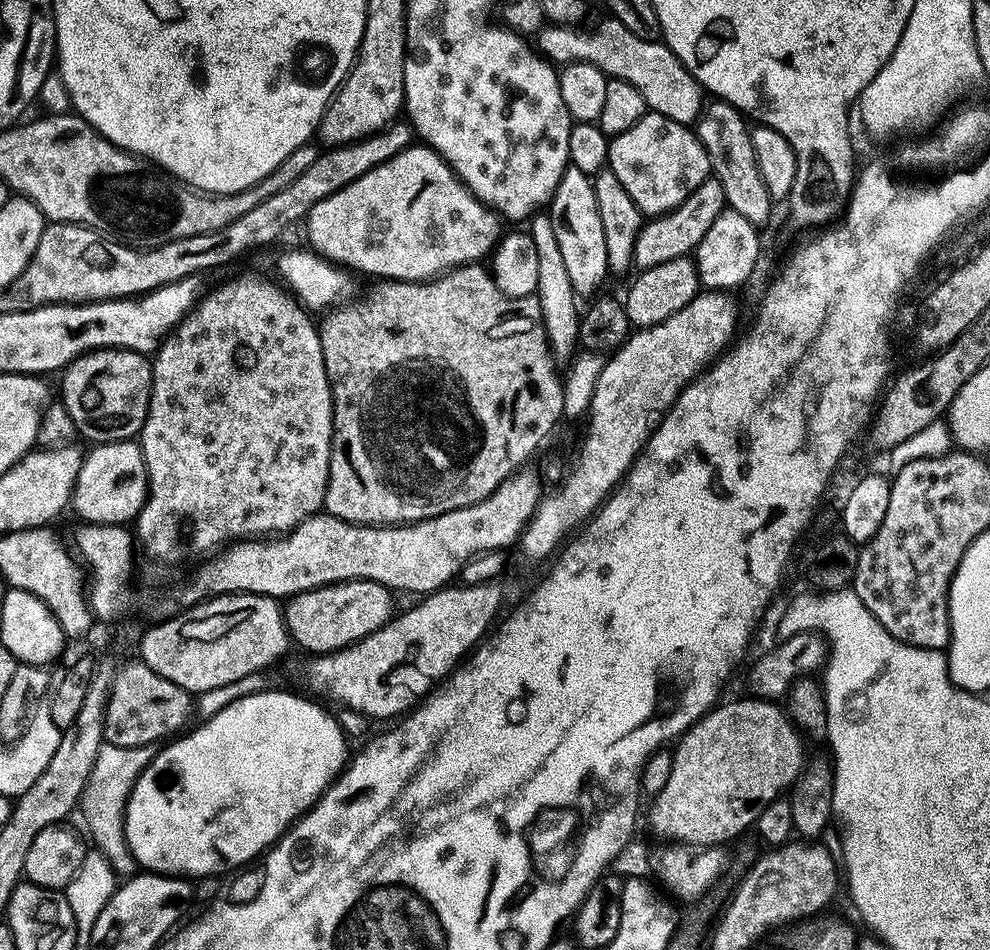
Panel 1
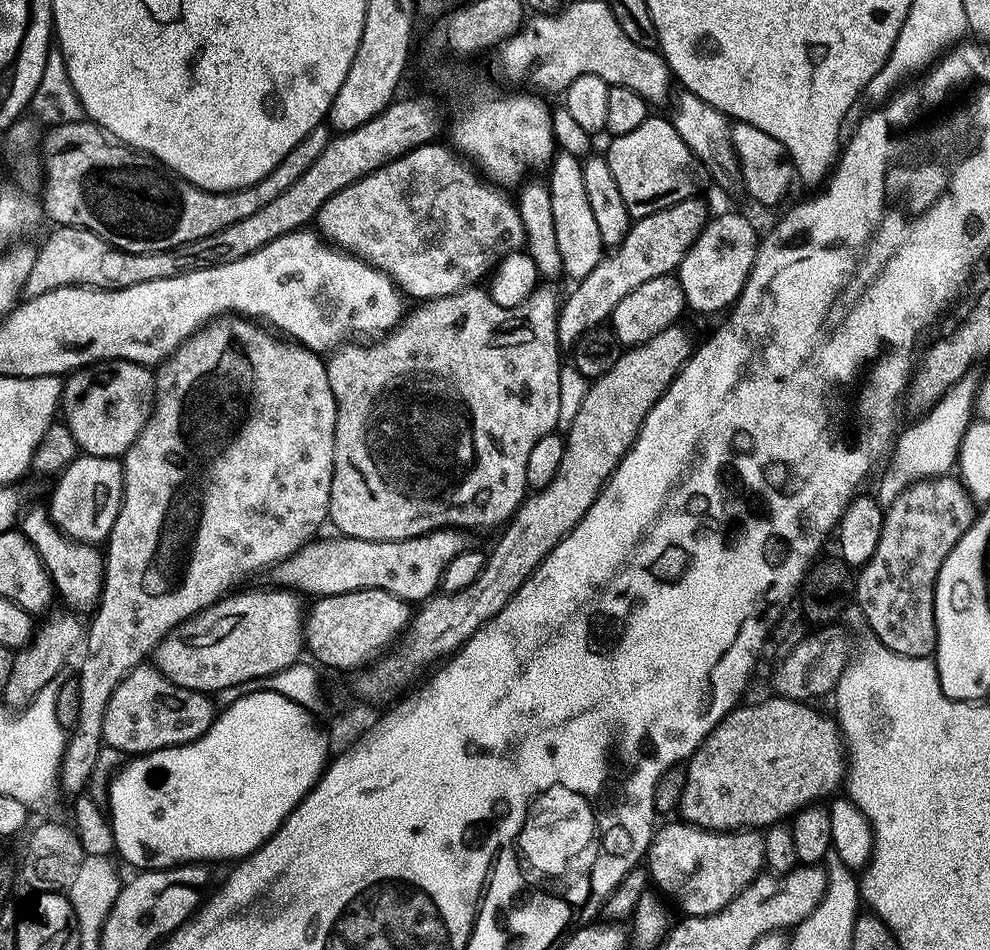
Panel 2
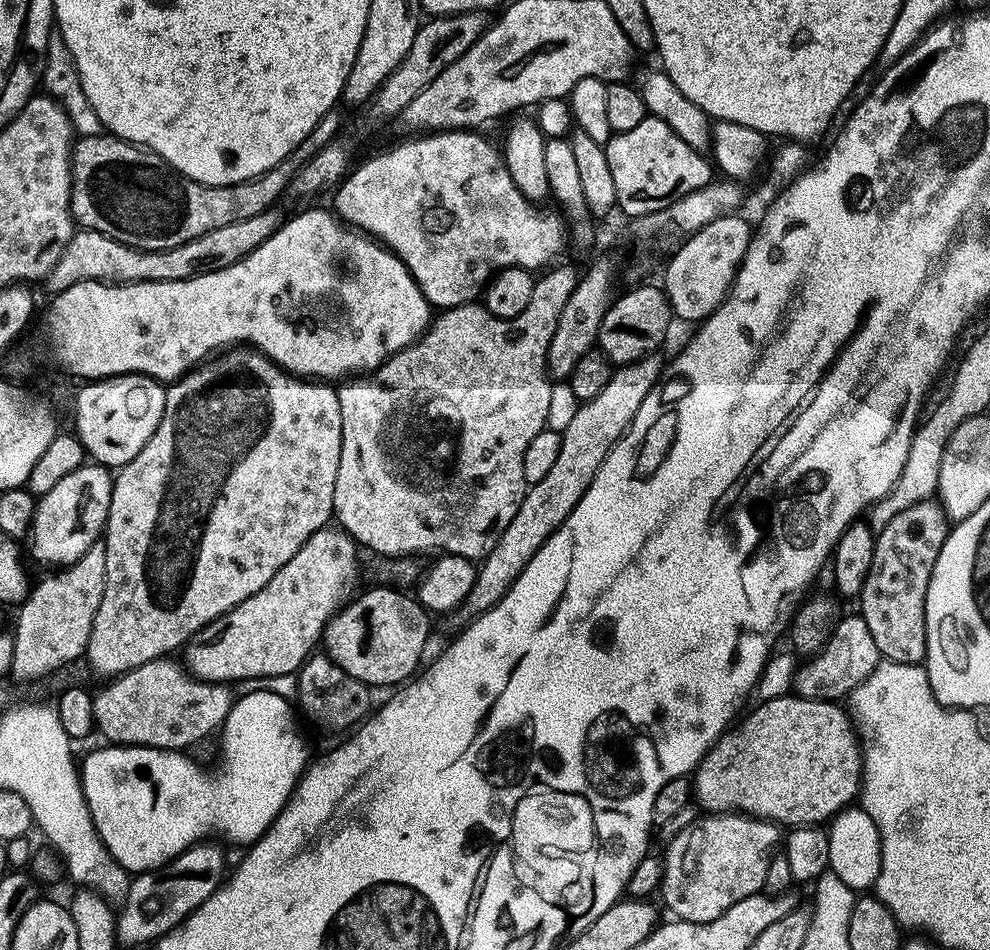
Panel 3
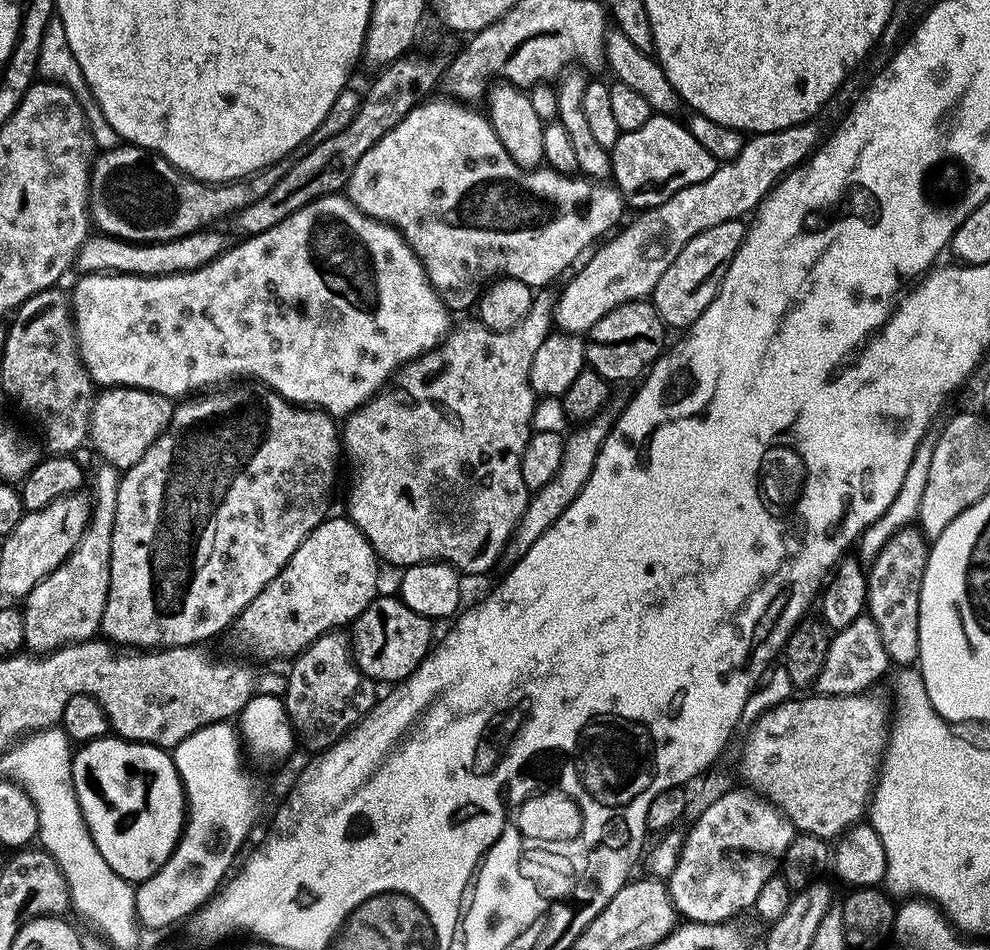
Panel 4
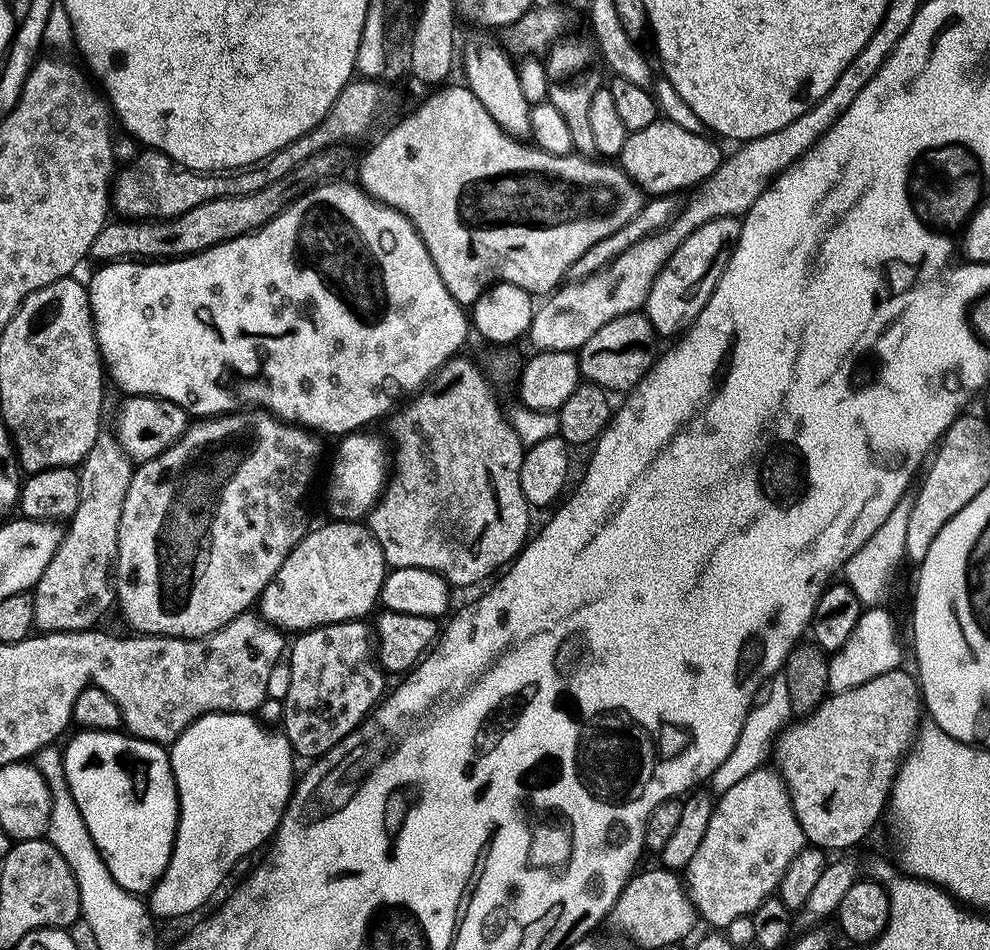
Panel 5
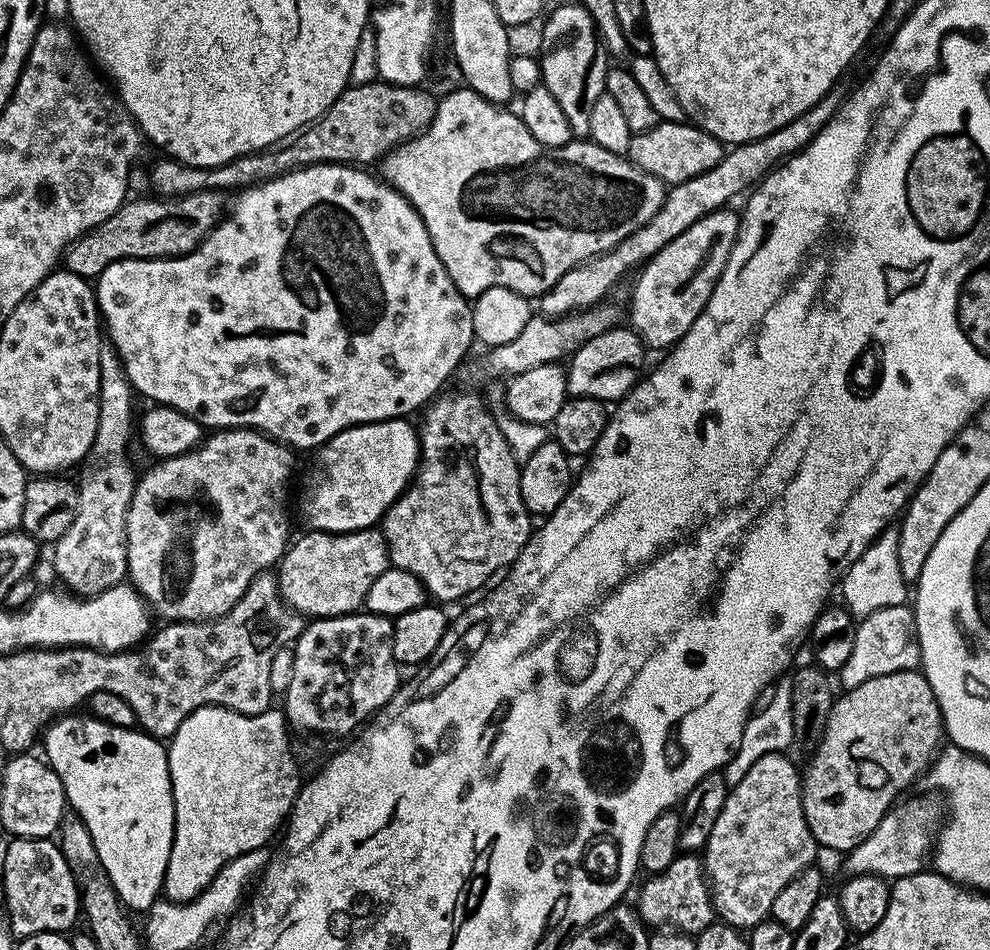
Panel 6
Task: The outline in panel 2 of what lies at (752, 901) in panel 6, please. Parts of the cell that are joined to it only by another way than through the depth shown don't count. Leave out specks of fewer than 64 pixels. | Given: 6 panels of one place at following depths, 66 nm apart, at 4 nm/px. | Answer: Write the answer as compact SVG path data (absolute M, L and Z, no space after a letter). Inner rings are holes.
M687 822L657 827L652 833L646 853L646 869L651 883L660 887L678 907L685 917L709 916L733 900L740 892L761 875L765 867L763 854L763 835L756 830L737 830L734 832L708 832Z

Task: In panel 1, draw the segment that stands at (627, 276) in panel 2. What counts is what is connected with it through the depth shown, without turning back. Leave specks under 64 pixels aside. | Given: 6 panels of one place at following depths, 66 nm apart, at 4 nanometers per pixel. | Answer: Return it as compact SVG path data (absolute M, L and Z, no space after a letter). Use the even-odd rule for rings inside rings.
M709 176L702 186L687 196L686 202L668 212L664 216L653 217L640 229L635 243L633 265L640 270L653 268L674 258L688 256L695 251L706 231L727 207L727 196L722 190L722 184L715 176Z

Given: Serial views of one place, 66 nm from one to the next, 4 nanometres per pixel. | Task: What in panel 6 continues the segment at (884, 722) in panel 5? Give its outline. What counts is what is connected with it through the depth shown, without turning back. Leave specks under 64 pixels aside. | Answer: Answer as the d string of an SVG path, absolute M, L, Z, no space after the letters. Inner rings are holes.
M913 670L911 672L882 674L878 678L870 678L870 682L862 682L862 686L847 689L840 695L833 699L828 728L825 729L824 736L821 737L820 743L816 745L811 755L807 757L807 760L809 759L808 769L805 767L802 772L802 806L806 814L806 822L810 826L810 834L816 840L817 845L821 849L833 848L834 851L840 852L839 854L846 854L854 846L866 842L866 838L870 838L870 834L874 834L874 826L878 826L878 822L882 822L882 818L892 809L892 805L897 803L898 798L907 793L904 791L919 776L921 779L927 773L938 749L941 747L942 741L945 739L946 733L944 731L944 719L938 706L938 698L934 698L934 690L928 679L924 677L923 671Z

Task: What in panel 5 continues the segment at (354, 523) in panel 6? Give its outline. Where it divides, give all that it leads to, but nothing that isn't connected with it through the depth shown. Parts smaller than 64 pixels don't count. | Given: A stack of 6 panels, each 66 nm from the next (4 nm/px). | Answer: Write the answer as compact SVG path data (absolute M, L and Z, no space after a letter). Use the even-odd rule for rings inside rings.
M357 430L339 441L328 472L328 512L332 520L360 522L376 506L390 475L390 452L368 430Z

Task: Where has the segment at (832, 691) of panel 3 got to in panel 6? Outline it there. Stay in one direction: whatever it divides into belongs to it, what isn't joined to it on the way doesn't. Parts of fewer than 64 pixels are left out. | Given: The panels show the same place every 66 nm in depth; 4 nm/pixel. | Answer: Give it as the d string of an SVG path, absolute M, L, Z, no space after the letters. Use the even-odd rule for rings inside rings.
M907 603L898 606L886 606L874 614L863 617L853 631L853 649L844 665L838 671L841 689L862 686L870 678L895 672L911 672L920 668L920 643L916 629L917 613L908 609Z

